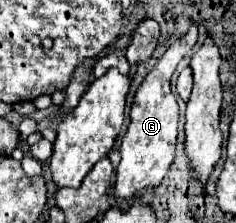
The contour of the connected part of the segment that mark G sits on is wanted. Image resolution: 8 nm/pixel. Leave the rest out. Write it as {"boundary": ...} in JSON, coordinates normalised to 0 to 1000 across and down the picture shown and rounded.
{"boundary":[[[814,117],[797,152],[746,179],[695,251],[661,278],[661,296],[627,323],[568,422],[568,457],[551,484],[551,565],[508,646],[508,735],[492,753],[492,825],[483,870],[508,897],[551,897],[610,861],[619,843],[661,843],[703,789],[720,735],[746,691],[746,610],[754,610],[754,466],[720,404],[720,350],[754,296],[754,278],[797,242],[797,224],[831,197],[839,126]]]}

